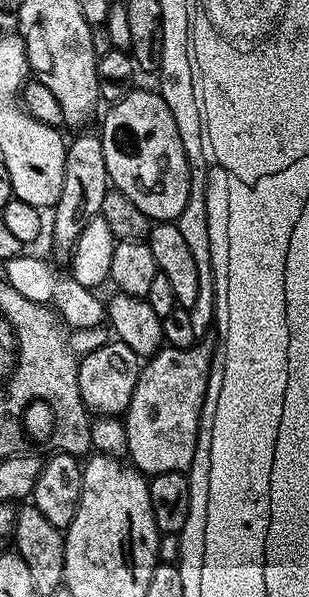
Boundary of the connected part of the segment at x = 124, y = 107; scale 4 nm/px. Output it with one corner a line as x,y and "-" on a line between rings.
138,88
115,101
105,114
104,125
98,128
102,158
106,158
113,189
124,194
152,222
176,222
181,219
186,198
190,198
194,168
188,164
178,122
174,122
174,114
170,114
159,91

